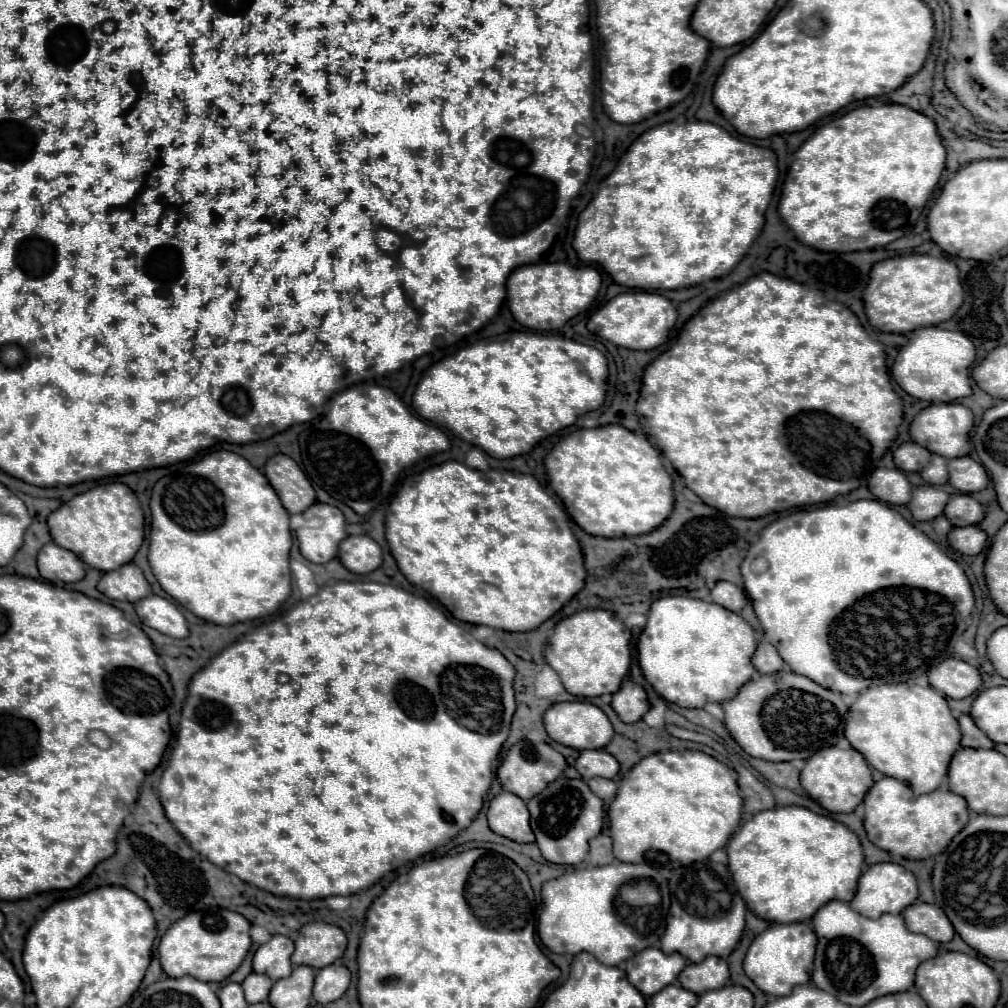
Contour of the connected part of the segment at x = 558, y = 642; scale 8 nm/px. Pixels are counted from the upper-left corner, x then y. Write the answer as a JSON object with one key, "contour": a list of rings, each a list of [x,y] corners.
{"contour":[[[581,610],[555,626],[553,636],[549,638],[549,646],[545,650],[545,660],[559,674],[569,694],[585,698],[613,694],[619,690],[629,673],[629,638],[631,632],[613,612]]]}

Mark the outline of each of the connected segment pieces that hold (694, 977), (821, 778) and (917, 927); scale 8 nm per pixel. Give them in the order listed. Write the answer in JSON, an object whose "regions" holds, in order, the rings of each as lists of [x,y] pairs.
{"regions":[[[[705,958],[699,964],[687,964],[685,970],[679,974],[681,986],[695,994],[723,988],[727,980],[729,980],[729,968],[723,958]]],[[[831,746],[819,750],[807,760],[805,768],[801,770],[801,786],[821,808],[835,814],[835,812],[853,812],[863,802],[867,790],[873,786],[873,778],[871,768],[857,750],[853,748],[841,750],[837,746]]],[[[915,902],[913,906],[903,910],[903,918],[909,930],[925,934],[935,942],[949,942],[955,934],[953,924],[945,918],[945,912],[935,904]]]]}

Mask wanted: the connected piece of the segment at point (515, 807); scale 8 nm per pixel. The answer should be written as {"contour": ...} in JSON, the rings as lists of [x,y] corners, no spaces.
{"contour":[[[507,790],[491,800],[487,820],[489,828],[495,834],[501,834],[515,842],[535,842],[535,836],[529,828],[529,810],[525,802]]]}

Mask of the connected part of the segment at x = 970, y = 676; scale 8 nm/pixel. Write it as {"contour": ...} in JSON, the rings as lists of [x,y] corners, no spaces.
{"contour":[[[947,658],[929,670],[929,684],[947,698],[967,698],[981,688],[981,674],[963,660]]]}

